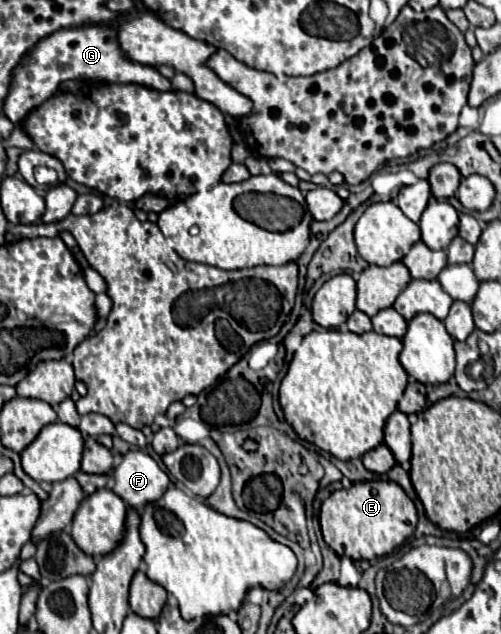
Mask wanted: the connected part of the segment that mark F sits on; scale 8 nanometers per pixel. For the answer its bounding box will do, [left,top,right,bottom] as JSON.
[113,449,169,509]

